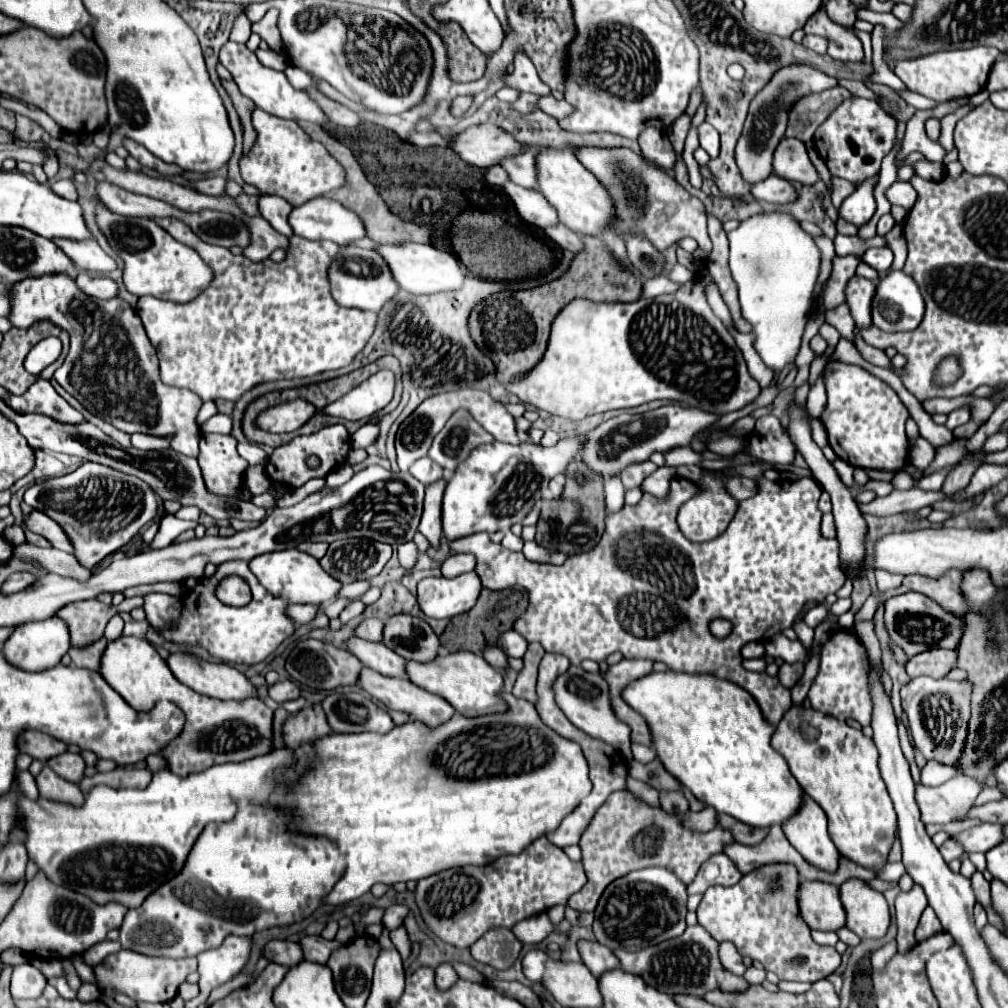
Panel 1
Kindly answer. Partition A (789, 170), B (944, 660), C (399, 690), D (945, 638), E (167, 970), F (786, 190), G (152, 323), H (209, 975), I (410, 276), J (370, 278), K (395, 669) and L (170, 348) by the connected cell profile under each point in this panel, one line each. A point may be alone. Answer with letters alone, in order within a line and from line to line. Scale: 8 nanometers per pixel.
A
B
C
D
E
F
G L
H
I
J
K

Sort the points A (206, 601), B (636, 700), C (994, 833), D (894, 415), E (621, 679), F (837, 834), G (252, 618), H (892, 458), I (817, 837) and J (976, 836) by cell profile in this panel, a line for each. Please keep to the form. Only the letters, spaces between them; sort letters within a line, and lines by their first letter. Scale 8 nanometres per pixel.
A G
B
C J
D H
E
F
I

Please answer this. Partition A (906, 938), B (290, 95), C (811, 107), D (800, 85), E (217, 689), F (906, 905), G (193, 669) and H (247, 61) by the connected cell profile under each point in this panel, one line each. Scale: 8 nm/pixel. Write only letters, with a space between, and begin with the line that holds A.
A F
B H
C
D
E G

